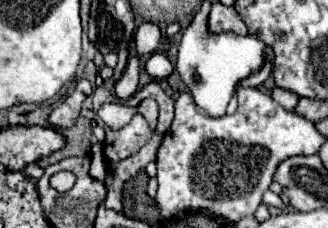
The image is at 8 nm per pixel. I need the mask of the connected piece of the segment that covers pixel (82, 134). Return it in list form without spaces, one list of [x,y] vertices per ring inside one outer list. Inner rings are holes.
[[[84,106],[76,126],[60,130],[68,138],[68,144],[62,150],[50,154],[48,158],[42,158],[38,164],[42,168],[46,168],[48,164],[56,164],[56,162],[60,162],[60,160],[64,160],[68,156],[86,156],[90,152],[90,148],[92,148],[92,126],[90,126],[92,118],[94,118],[93,110]]]

